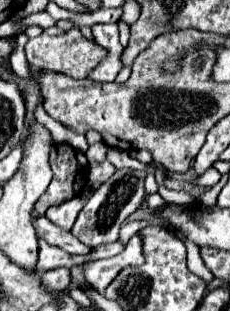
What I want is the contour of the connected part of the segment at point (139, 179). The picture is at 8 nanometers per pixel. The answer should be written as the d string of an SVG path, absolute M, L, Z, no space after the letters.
M119 168L107 182L103 182L93 192L93 196L85 202L83 210L79 212L79 216L73 224L75 238L79 238L81 242L87 242L87 246L91 246L91 248L95 248L99 244L117 242L119 228L121 228L123 220L129 214L133 214L143 200L143 194L145 194L143 180L145 180L145 176L147 176L147 172L139 172L139 170L131 170L131 168Z

